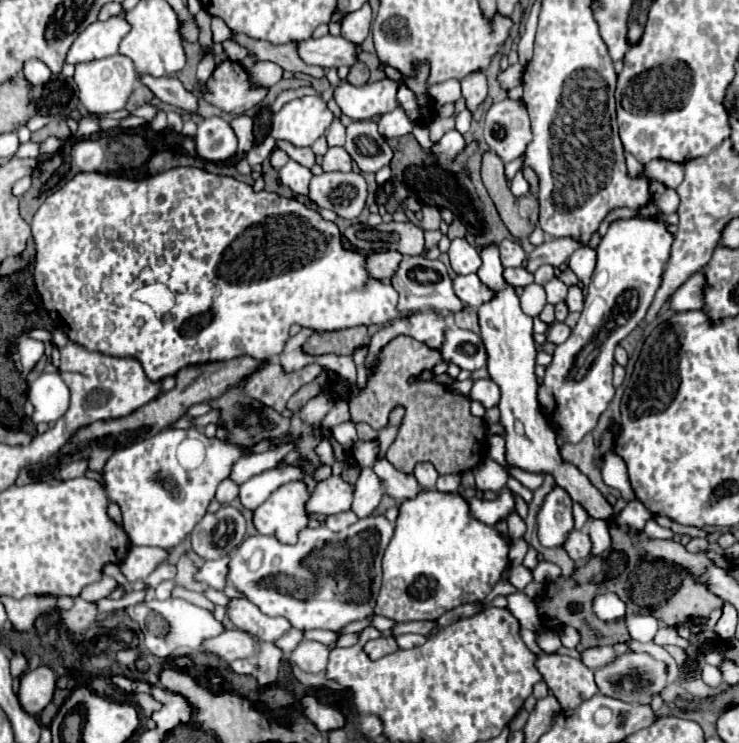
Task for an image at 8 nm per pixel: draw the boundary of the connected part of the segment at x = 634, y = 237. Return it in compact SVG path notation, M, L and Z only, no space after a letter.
M651 201L649 205L639 209L639 217L635 219L617 219L609 225L607 235L601 239L597 247L597 267L589 283L589 293L585 299L585 307L577 325L571 329L571 335L565 343L557 345L553 351L553 361L545 367L543 383L539 385L539 405L547 415L551 425L557 431L557 443L579 443L583 435L595 429L601 413L607 409L615 395L613 387L613 351L617 343L627 337L639 323L643 321L647 307L651 305L655 291L661 285L661 275L665 263L669 259L673 235L667 231L667 221L661 211Z

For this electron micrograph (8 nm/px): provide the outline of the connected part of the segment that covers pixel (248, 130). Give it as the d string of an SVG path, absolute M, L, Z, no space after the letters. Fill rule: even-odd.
M239 115L239 117L235 117L231 121L231 127L233 127L233 131L235 131L237 139L239 139L239 149L243 153L247 153L253 147L253 141L255 141L255 137L253 137L253 121L247 115Z

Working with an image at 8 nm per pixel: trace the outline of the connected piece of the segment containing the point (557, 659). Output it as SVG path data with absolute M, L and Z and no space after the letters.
M559 653L539 655L537 669L563 709L579 707L585 699L599 693L593 679L593 669L585 667L581 659Z

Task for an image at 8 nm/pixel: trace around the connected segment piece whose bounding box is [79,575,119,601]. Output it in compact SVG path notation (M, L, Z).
M103 575L97 583L91 583L89 587L85 587L85 591L81 591L81 599L85 601L99 601L103 597L109 597L111 591L115 591L119 587L119 583L107 575Z

